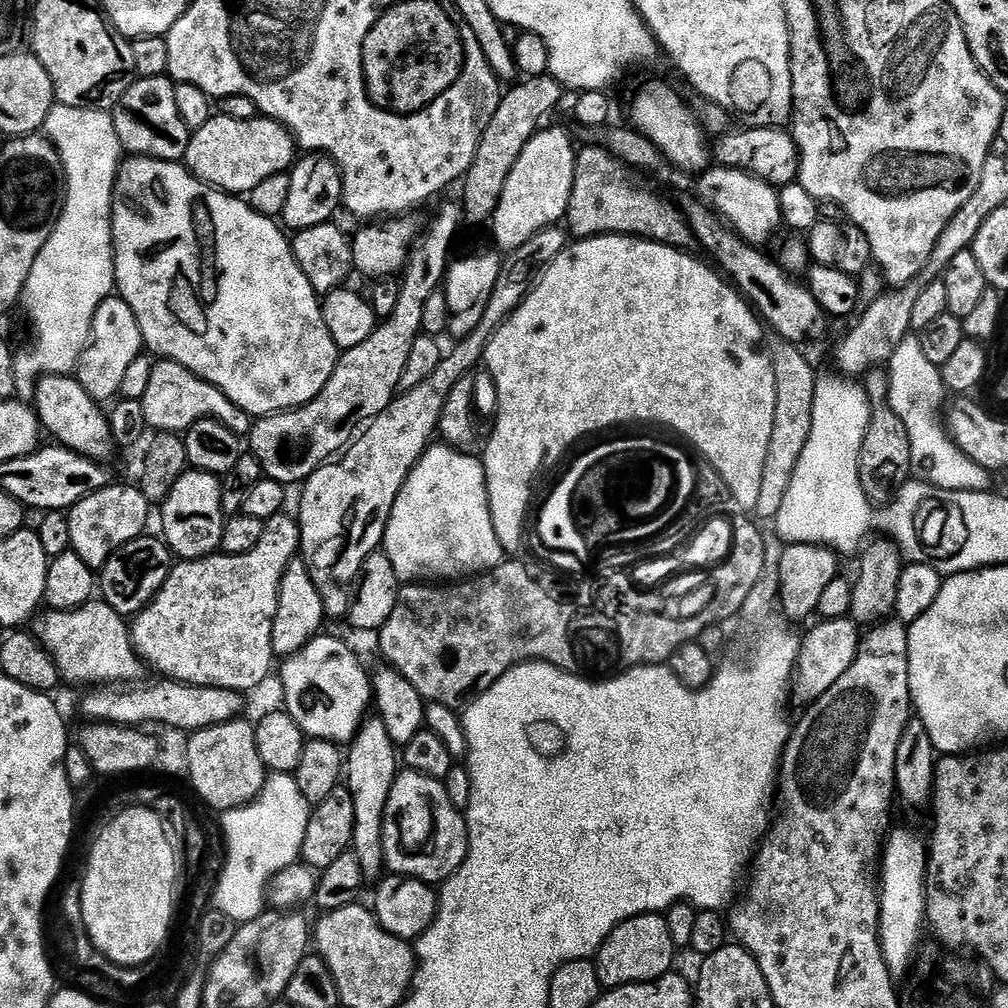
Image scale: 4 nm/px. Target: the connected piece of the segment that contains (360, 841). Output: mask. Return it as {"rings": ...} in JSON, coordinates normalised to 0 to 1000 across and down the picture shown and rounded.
{"rings":[[[365,712],[357,719],[357,725],[347,735],[349,743],[343,746],[343,776],[347,793],[351,796],[351,827],[348,844],[357,853],[358,863],[367,871],[376,861],[382,860],[381,840],[379,839],[379,815],[383,792],[389,778],[393,775],[395,761],[395,742],[389,737],[383,720],[376,712]]]}

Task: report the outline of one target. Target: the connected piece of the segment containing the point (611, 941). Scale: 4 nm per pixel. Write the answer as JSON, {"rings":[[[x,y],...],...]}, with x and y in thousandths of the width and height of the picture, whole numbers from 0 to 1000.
{"rings":[[[642,905],[639,909],[630,909],[617,915],[600,931],[599,937],[589,949],[591,965],[600,981],[616,980],[618,976],[636,976],[642,972],[652,972],[654,968],[660,968],[662,964],[668,963],[667,951],[671,948],[671,937],[667,934],[667,921],[659,912],[658,908]]]}

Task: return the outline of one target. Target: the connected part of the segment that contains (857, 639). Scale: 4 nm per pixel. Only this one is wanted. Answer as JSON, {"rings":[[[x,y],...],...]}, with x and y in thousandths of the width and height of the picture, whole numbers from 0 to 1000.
{"rings":[[[844,613],[814,614],[813,618],[802,628],[797,628],[794,648],[790,650],[788,678],[784,683],[785,689],[789,693],[791,690],[798,700],[815,692],[815,688],[819,688],[819,685],[823,685],[823,681],[827,681],[827,677],[831,677],[835,669],[839,669],[839,665],[843,665],[855,634],[850,617]]]}

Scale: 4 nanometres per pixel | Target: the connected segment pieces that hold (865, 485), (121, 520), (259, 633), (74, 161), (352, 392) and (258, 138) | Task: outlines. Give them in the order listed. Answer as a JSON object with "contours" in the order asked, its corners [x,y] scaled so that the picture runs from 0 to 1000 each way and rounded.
{"contours":[[[[866,367],[856,374],[855,384],[861,390],[861,399],[865,402],[863,423],[859,435],[851,445],[851,463],[853,465],[853,487],[858,493],[888,493],[889,487],[896,480],[902,479],[904,464],[904,438],[900,433],[899,423],[881,401],[881,370]]],[[[112,478],[107,483],[90,488],[70,504],[66,509],[68,518],[68,538],[70,547],[85,558],[85,562],[92,565],[103,563],[103,559],[125,538],[144,531],[147,520],[147,505],[149,499],[146,494],[127,478]]],[[[279,510],[265,516],[256,540],[247,548],[176,559],[158,589],[130,616],[135,650],[146,662],[156,663],[160,672],[180,679],[246,688],[270,667],[270,615],[282,566],[297,546],[297,519]]],[[[57,102],[44,122],[43,130],[60,154],[63,167],[62,179],[62,205],[52,225],[46,244],[34,256],[30,276],[22,295],[22,306],[28,309],[32,320],[32,338],[14,349],[16,372],[15,396],[31,402],[36,396],[36,379],[41,373],[66,373],[74,370],[79,353],[91,336],[91,320],[97,304],[115,286],[115,255],[111,248],[111,189],[115,187],[115,173],[121,162],[121,148],[115,135],[112,116],[98,107],[74,107]]],[[[397,312],[384,314],[373,328],[367,331],[367,335],[363,335],[363,339],[344,346],[333,360],[327,379],[323,379],[323,383],[307,401],[292,405],[289,409],[259,413],[251,420],[248,430],[250,448],[254,451],[255,458],[262,463],[261,471],[265,475],[275,476],[283,482],[294,479],[297,481],[307,472],[311,472],[317,465],[318,460],[324,460],[334,450],[340,449],[350,439],[355,426],[364,422],[365,418],[375,411],[379,411],[379,407],[383,407],[383,403],[387,403],[387,399],[393,396],[396,376],[399,375],[403,365],[408,344],[419,329],[416,316],[400,317],[399,314],[400,313]]],[[[211,114],[199,127],[189,132],[181,158],[188,171],[201,183],[227,192],[247,192],[270,174],[285,172],[296,155],[290,132],[275,119],[237,119],[234,115]]]]}

